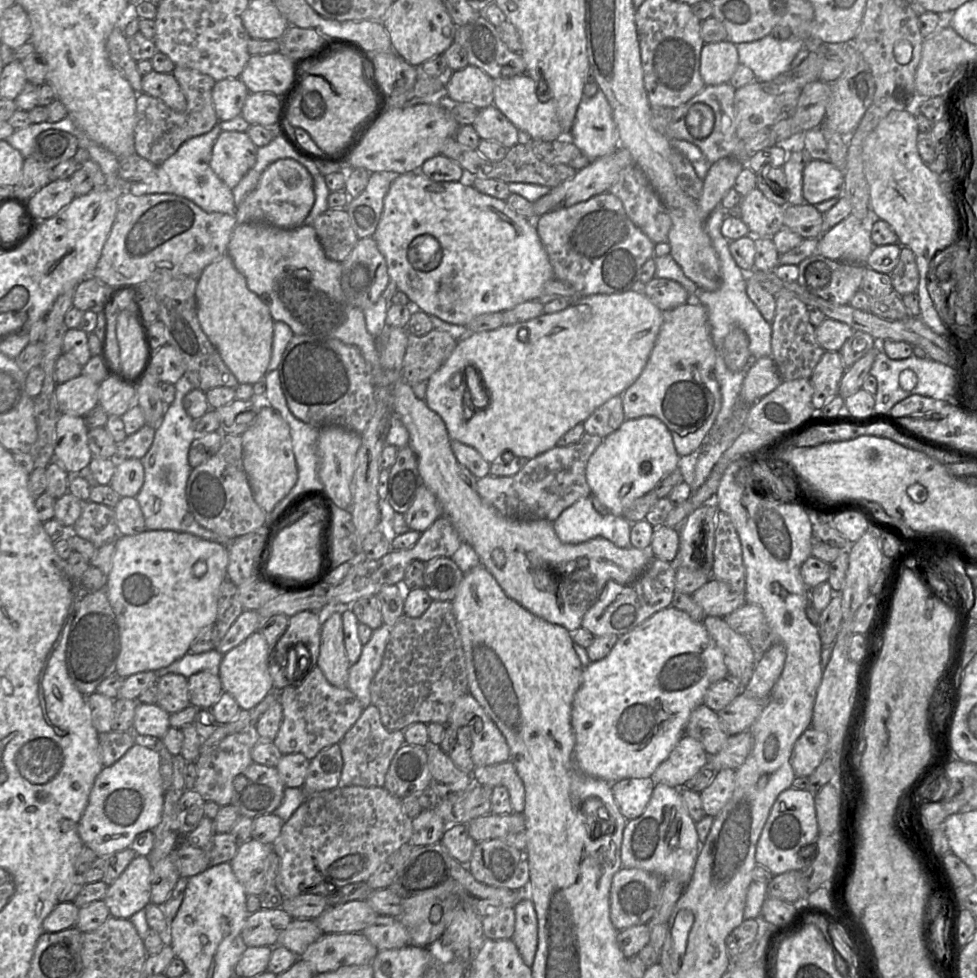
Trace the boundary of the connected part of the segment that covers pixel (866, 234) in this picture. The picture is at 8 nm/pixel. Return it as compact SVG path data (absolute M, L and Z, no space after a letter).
M850 214L818 238L816 252L832 260L865 264L873 248L869 223Z

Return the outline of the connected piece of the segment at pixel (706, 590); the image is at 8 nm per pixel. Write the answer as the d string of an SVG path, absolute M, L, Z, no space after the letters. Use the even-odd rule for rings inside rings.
M710 578L692 597L705 616L726 617L746 602L745 594L735 592L727 583L714 578Z

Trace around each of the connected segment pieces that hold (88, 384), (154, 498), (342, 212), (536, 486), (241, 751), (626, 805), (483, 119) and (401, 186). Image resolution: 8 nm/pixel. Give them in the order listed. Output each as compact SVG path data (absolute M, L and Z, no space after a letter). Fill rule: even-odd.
M83 374L57 384L55 397L60 413L83 417L91 409L99 405L99 384Z
M182 376L174 386L175 398L166 407L161 421L155 427L151 447L140 459L144 467L144 483L135 498L141 507L146 530L186 532L228 546L235 538L222 536L202 527L190 512L186 499L186 485L193 468L188 462L188 453L195 433L193 419L184 409L183 398L194 387L185 376Z
M328 208L312 226L326 256L334 261L344 261L359 240L345 208Z
M584 433L576 443L568 446L556 445L528 459L526 464L512 476L488 474L477 479L476 488L480 497L504 517L516 520L556 520L563 510L578 499L590 497L586 480L586 466L590 456L604 438Z
M253 729L228 734L220 742L201 749L195 761L197 768L197 779L194 790L206 801L215 802L220 807L228 805L233 797L234 779L253 763L251 750L260 739L255 735Z
M624 778L612 783L612 793L626 820L639 817L650 801L655 782L648 778Z
M494 104L479 109L471 125L481 139L495 141L507 149L522 139L522 132Z
M419 170L400 174L392 181L384 199L380 221L372 237L386 260L390 279L408 296L411 305L450 324L467 325L479 315L504 312L523 302L536 300L543 285L554 278L552 265L538 236L534 220L528 220L517 214L506 201L484 194L473 186L463 185L459 181L434 181Z

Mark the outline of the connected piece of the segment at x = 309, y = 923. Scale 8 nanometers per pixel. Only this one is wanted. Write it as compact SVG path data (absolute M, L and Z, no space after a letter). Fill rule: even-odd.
M292 919L280 934L277 945L284 946L300 957L323 934L314 919Z

